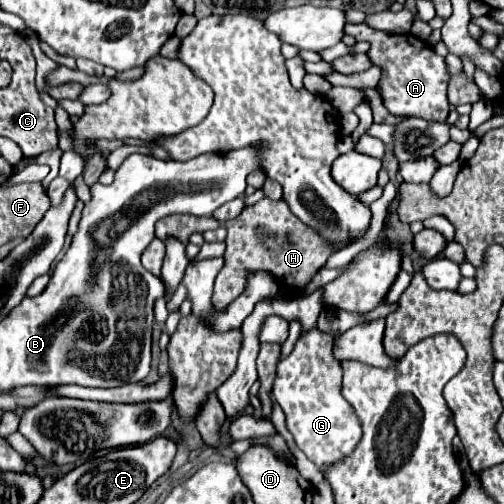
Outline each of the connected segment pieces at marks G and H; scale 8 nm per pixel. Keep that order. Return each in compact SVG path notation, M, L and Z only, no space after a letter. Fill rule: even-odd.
M311 329L309 333L301 335L291 351L289 357L285 357L277 365L277 373L273 379L273 399L281 405L285 413L285 425L289 433L293 435L297 447L323 471L327 465L347 457L355 445L361 439L361 427L355 419L353 409L347 405L347 401L341 397L341 367L339 361L331 355L333 349L333 335L323 333L319 329Z
M263 197L259 203L245 207L239 217L227 221L225 227L227 227L225 265L215 279L215 291L213 291L213 305L217 309L227 307L245 289L247 273L257 269L271 273L283 285L283 289L289 291L291 297L295 297L333 253L313 229L303 225L289 211L283 199L273 201L269 197Z

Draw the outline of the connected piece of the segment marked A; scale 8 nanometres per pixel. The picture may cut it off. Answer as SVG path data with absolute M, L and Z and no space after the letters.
M367 23L359 25L345 25L345 33L353 35L357 41L369 41L367 57L375 67L381 69L379 79L379 93L383 99L383 105L389 113L397 117L419 117L427 121L439 121L445 123L449 115L449 101L447 101L447 83L449 75L445 71L445 61L439 57L425 41L419 37L405 33L405 35L393 35L379 29L369 27Z

